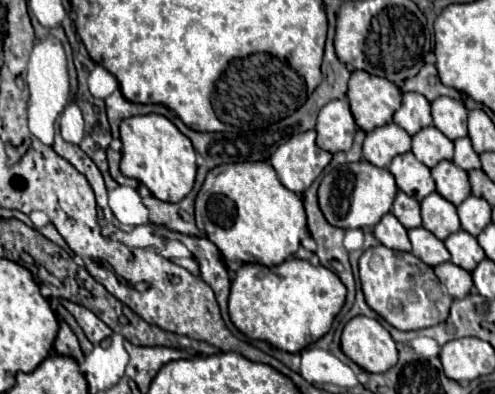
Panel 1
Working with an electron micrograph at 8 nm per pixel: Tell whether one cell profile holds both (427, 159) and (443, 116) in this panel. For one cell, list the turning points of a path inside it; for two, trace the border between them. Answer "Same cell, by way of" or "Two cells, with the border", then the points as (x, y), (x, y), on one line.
Two cells, with the border (433, 124), (434, 127), (437, 127), (440, 131), (442, 131), (442, 133), (444, 133), (444, 135), (446, 135), (448, 139), (451, 139), (454, 142)

